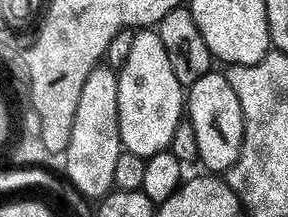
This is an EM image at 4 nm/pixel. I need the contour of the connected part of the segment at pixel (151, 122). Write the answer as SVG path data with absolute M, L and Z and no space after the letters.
M155 30L137 31L124 64L118 68L117 121L123 151L133 152L145 158L169 151L175 127L182 121L185 112L186 88L178 82L178 78L174 78L174 69L170 67L170 62L166 58L162 38L158 38Z

